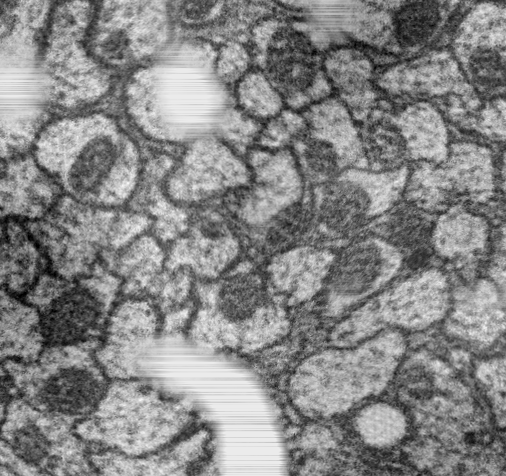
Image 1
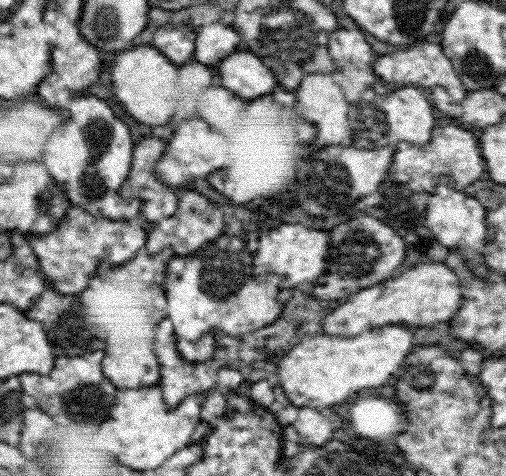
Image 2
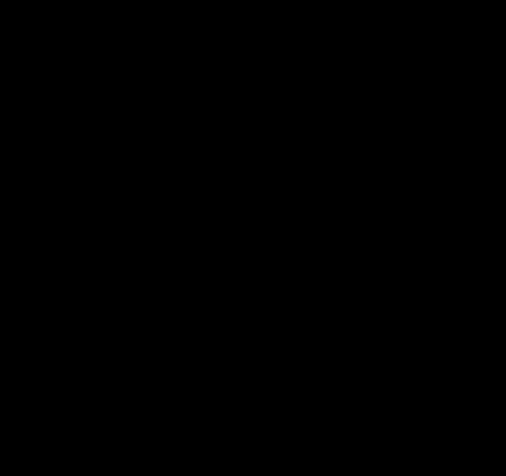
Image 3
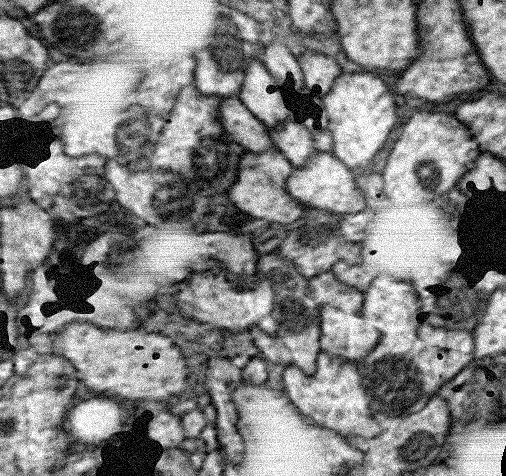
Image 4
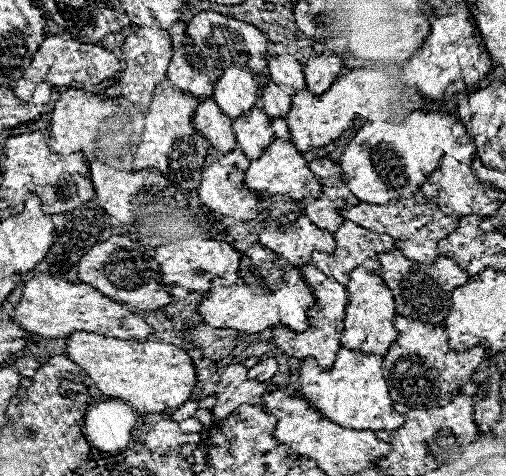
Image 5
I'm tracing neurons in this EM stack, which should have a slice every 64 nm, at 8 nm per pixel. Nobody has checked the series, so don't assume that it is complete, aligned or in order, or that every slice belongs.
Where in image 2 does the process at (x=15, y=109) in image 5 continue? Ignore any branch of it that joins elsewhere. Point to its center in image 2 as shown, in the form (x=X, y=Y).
(x=481, y=109)

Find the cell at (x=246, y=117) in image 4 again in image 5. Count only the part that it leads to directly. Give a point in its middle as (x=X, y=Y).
(x=207, y=119)

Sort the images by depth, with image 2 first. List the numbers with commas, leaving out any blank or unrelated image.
2, 1, 5, 4

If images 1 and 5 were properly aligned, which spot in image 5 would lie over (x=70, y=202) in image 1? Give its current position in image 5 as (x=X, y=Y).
(x=415, y=201)

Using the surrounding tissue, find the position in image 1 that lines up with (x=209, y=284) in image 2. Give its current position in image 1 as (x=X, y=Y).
(x=224, y=305)

